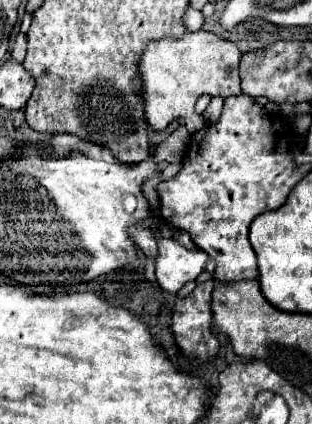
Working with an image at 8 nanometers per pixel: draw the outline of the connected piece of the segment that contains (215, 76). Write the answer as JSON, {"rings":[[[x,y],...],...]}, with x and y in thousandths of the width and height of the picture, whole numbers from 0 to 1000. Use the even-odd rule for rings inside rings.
{"rings":[[[657,71],[599,75],[587,90],[529,90],[478,99],[439,151],[471,292],[510,311],[529,307],[567,278],[619,274],[625,236],[644,222],[708,231],[772,222],[766,142],[772,123],[740,99]]]}

